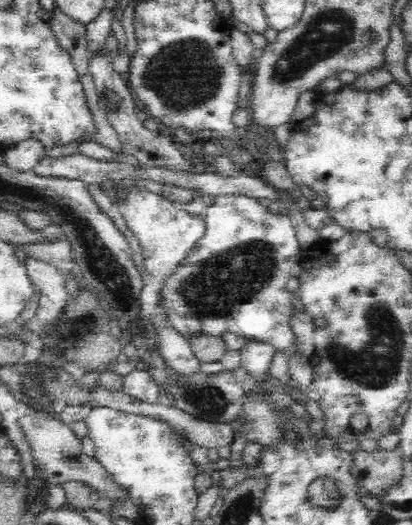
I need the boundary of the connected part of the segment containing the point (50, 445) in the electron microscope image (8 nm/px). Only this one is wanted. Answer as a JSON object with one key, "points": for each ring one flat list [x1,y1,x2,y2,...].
{"points":[[31,413,22,415,17,422,23,430,25,441,31,447,35,473,38,474,40,479,44,479,47,484,57,486,68,481,79,480,97,488,101,494,111,498,113,503,127,499,126,491,115,485,105,468,93,456,81,453,81,440,58,417,53,418]]}

